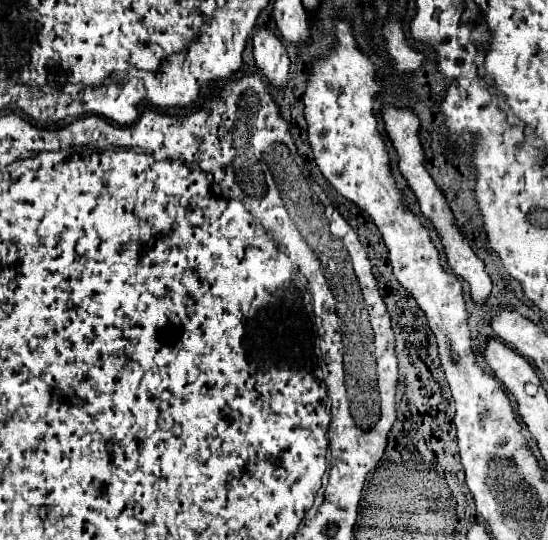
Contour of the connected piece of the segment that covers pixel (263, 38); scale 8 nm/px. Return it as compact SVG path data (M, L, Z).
M264 25L254 33L252 41L254 41L254 59L260 73L264 73L274 87L278 89L286 87L290 59L282 39L276 37L268 25Z

